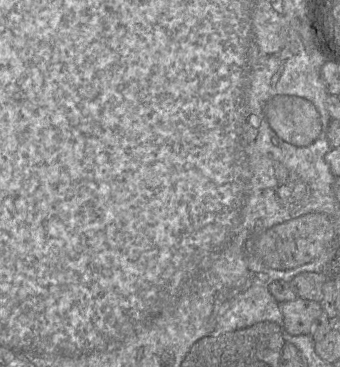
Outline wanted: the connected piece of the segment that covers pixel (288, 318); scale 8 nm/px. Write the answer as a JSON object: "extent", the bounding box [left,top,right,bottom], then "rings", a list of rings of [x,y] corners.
{"extent":[280,297,322,335],"rings":[[[297,297],[280,303],[283,328],[291,335],[309,335],[313,321],[322,313],[319,302]]]}

